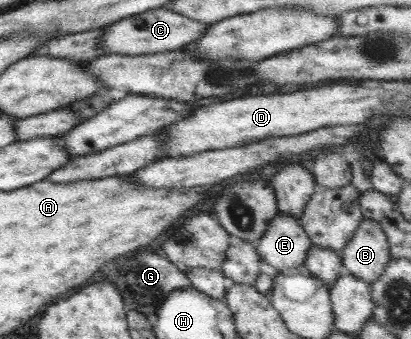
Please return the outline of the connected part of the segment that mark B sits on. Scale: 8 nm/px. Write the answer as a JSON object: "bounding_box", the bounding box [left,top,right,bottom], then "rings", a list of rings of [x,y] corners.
{"bounding_box":[340,219,391,284],"rings":[[[363,219],[340,257],[345,272],[368,284],[378,280],[391,259],[389,243],[381,226],[373,220]]]}

